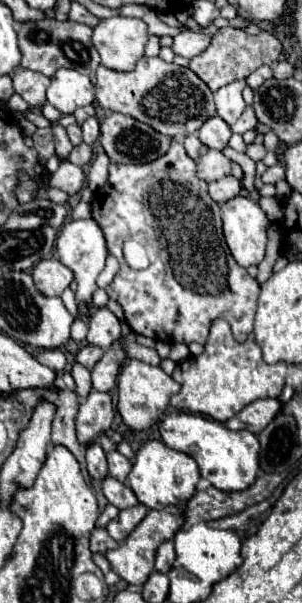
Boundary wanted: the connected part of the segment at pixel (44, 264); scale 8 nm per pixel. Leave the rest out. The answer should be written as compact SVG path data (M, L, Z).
M43 259L33 267L33 279L43 295L61 295L73 281L73 271L59 259Z

